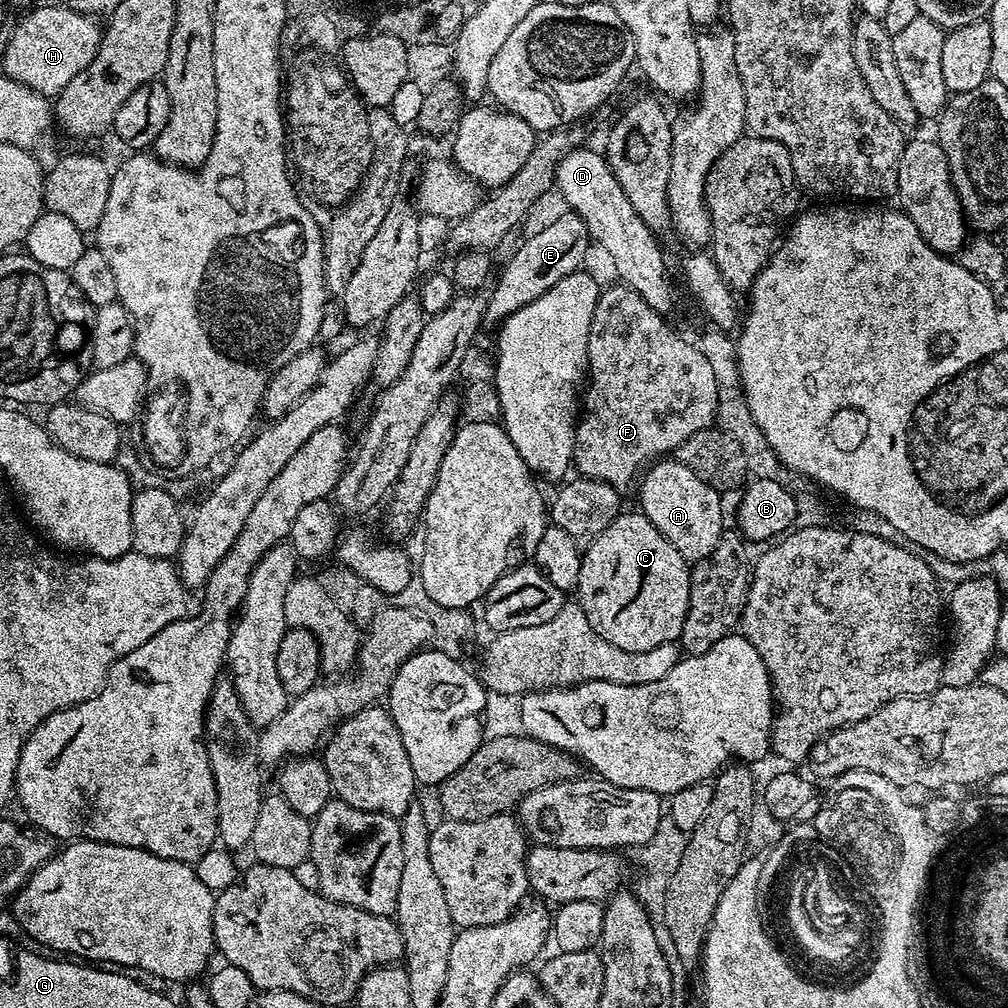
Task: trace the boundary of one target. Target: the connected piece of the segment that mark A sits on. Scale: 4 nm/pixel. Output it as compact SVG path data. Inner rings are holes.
M661 458L643 473L639 484L639 511L689 565L697 564L718 546L726 532L724 504L720 501L723 499L721 493L708 486L693 470L675 458Z

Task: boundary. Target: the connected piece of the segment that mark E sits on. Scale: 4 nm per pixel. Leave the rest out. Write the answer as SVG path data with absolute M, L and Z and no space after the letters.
M565 211L565 216L549 222L545 228L537 230L533 236L528 236L516 248L516 253L504 264L500 277L491 285L492 292L487 293L488 305L484 311L485 325L499 325L510 314L514 314L522 306L534 302L534 298L542 298L546 290L550 290L562 278L572 272L581 271L584 255L588 252L590 237L584 219L575 212Z

